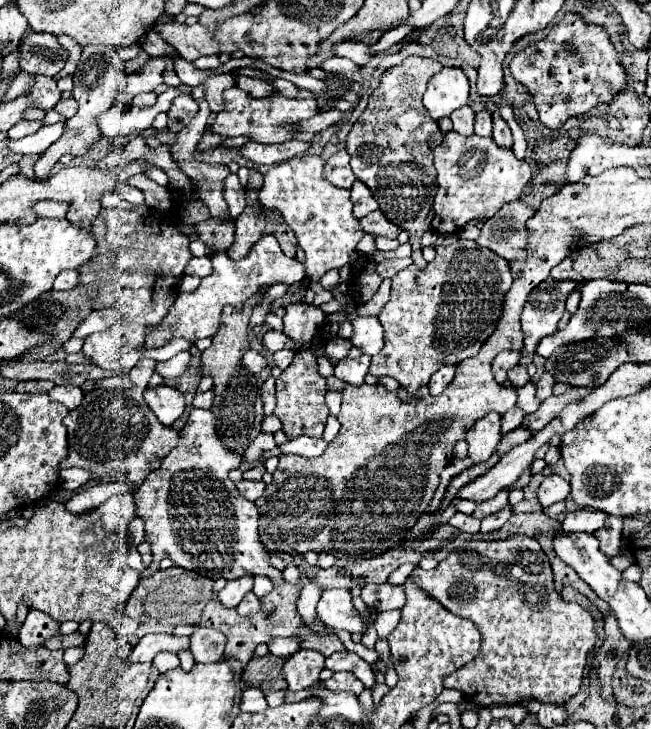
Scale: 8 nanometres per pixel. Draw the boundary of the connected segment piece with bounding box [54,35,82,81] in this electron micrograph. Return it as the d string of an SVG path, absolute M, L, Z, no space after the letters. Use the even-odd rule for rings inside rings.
M58 35L58 41L64 49L68 52L68 59L66 61L65 67L62 69L62 72L55 76L54 79L57 81L58 78L73 75L76 71L77 63L80 59L82 53L82 47L70 36Z

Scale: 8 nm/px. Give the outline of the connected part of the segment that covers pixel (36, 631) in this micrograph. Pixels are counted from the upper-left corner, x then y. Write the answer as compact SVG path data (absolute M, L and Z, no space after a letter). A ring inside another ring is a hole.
M30 610L26 616L26 622L20 626L18 640L22 646L38 646L46 638L52 638L58 634L60 622L50 618L48 614L40 610Z

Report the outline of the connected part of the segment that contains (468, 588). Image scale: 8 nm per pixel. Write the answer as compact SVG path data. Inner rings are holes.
M516 534L516 536L510 536L506 540L492 540L492 542L484 542L484 540L466 540L460 548L452 550L450 556L446 560L442 560L434 570L422 570L422 568L416 568L414 570L414 576L416 576L416 584L426 590L432 598L436 598L442 606L446 606L450 612L462 616L462 618L468 618L472 620L480 634L482 634L482 646L480 646L480 652L478 656L468 662L466 666L462 666L460 670L456 670L454 674L450 674L448 678L444 678L444 686L446 688L460 688L464 692L464 698L476 706L494 706L494 704L518 704L522 698L526 696L534 696L536 700L540 700L542 704L544 702L552 702L552 704L566 704L578 690L580 690L580 682L582 682L582 672L584 672L584 666L586 666L586 656L590 652L590 648L594 646L596 642L596 632L594 632L594 620L590 616L590 612L586 612L584 608L580 608L578 604L566 604L556 588L554 588L554 574L552 574L552 566L550 566L550 560L548 556L544 554L544 550L540 548L538 540L536 538L530 538L530 536L522 536L522 534Z

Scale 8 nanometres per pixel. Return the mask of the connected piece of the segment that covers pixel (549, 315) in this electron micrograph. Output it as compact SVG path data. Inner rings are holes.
M548 278L532 290L528 296L528 302L524 304L522 310L522 332L524 332L524 356L534 356L536 346L540 340L552 332L556 332L556 324L562 318L566 296L578 288L580 284L570 282L570 280L554 280Z

